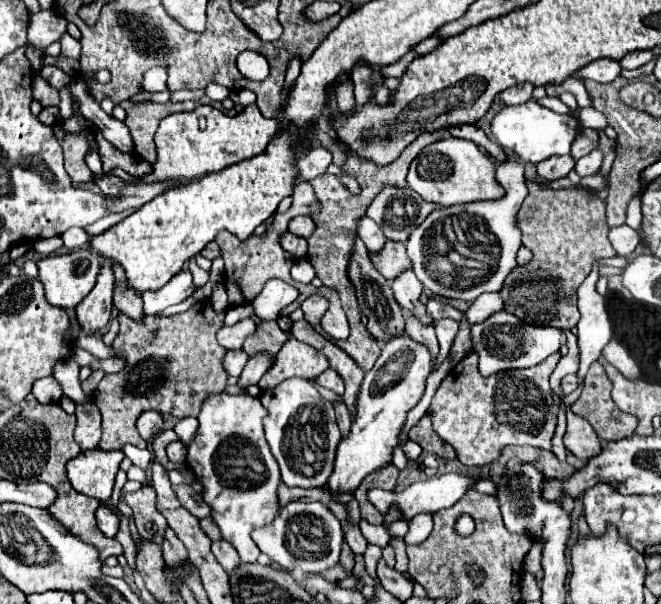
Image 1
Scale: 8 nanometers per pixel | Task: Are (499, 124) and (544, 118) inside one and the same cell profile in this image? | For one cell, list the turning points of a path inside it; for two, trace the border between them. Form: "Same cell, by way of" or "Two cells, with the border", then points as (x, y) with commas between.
Same cell, by way of (522, 120)

